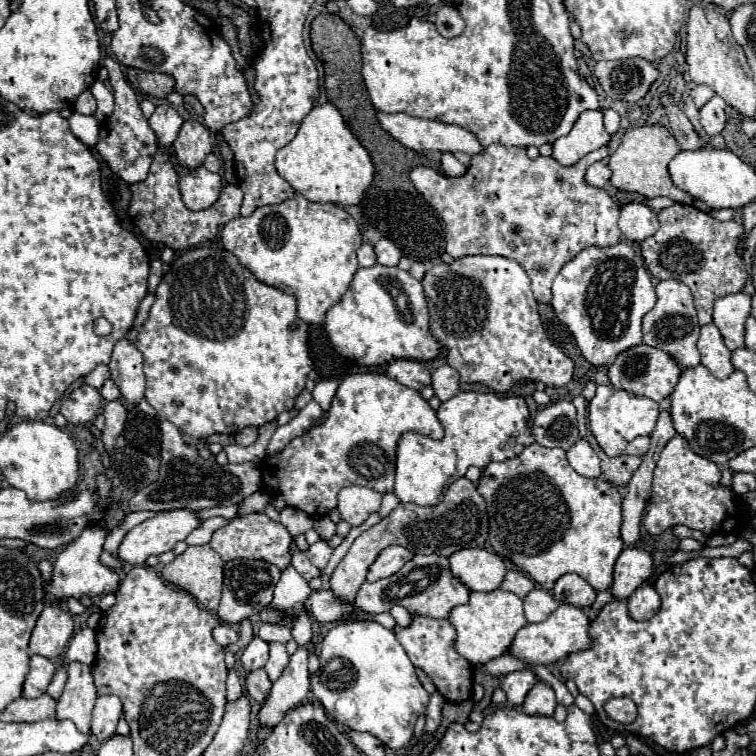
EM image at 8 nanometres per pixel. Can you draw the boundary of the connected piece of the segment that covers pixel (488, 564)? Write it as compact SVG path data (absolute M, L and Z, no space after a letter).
M471 548L471 550L455 552L449 560L451 560L451 572L453 572L453 576L457 576L469 590L475 590L475 592L497 590L499 584L505 578L505 572L507 572L501 556L497 556L495 552L487 552L485 548Z

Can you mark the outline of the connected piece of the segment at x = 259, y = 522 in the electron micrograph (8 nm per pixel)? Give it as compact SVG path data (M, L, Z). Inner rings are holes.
M247 514L241 518L233 518L225 528L219 528L213 534L211 546L213 550L227 562L233 558L257 558L275 564L279 570L285 570L291 564L289 554L291 536L283 524L275 524L267 514Z

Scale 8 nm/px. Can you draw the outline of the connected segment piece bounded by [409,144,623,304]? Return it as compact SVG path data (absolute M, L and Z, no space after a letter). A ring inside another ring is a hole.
M491 144L481 154L471 156L471 164L463 176L449 178L433 168L417 166L411 170L411 182L413 186L423 194L423 198L431 204L431 208L437 212L437 216L445 222L445 242L447 242L447 254L453 258L469 256L469 254L495 254L505 256L523 266L527 276L531 278L531 288L537 302L551 302L551 284L559 270L581 252L581 248L587 246L613 246L617 244L623 234L617 226L619 218L619 206L615 200L603 190L587 186L583 176L587 168L603 160L607 156L607 146L601 146L599 150L587 154L573 166L561 166L551 156L537 160L529 160L525 154L525 148L515 146L503 146L503 144Z

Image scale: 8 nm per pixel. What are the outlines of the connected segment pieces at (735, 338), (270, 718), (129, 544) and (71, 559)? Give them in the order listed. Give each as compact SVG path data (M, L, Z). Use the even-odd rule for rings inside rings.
M745 292L729 294L715 300L713 324L719 328L725 346L729 350L737 350L745 344L743 332L745 332L745 320L749 312L751 312L751 296Z
M309 642L299 646L297 652L291 656L283 674L273 682L273 688L261 706L259 722L267 728L273 728L283 720L283 716L301 704L309 694L309 672L307 672L307 658L315 652L315 644Z
M191 510L159 512L157 516L137 524L129 530L117 550L117 556L129 564L145 564L151 554L163 554L173 550L179 540L197 528L201 520Z
M89 526L75 542L71 542L59 554L59 558L55 560L55 566L53 566L51 582L45 582L45 600L65 602L67 598L79 600L81 596L101 596L101 594L109 594L109 592L117 590L117 586L119 586L117 574L99 562L105 536L107 536L105 528Z

